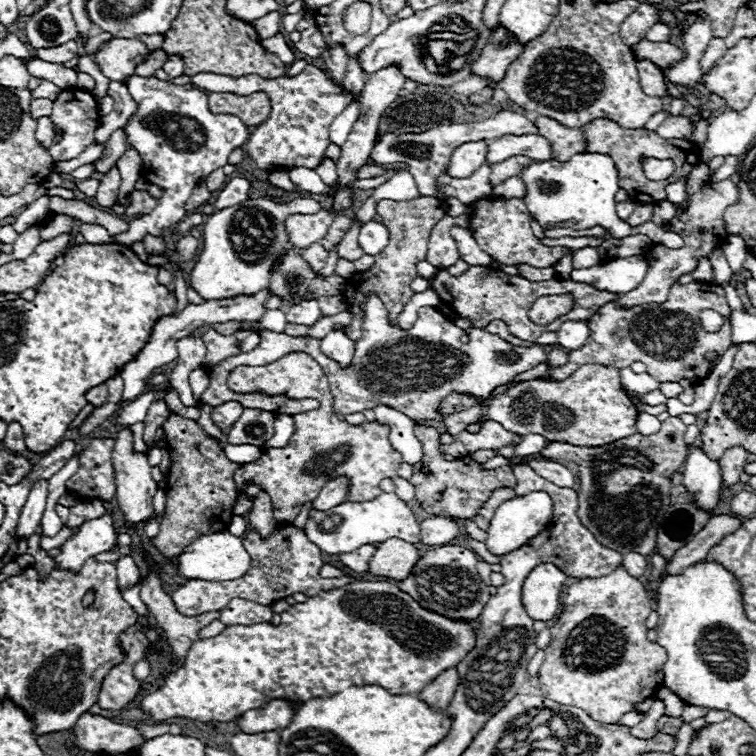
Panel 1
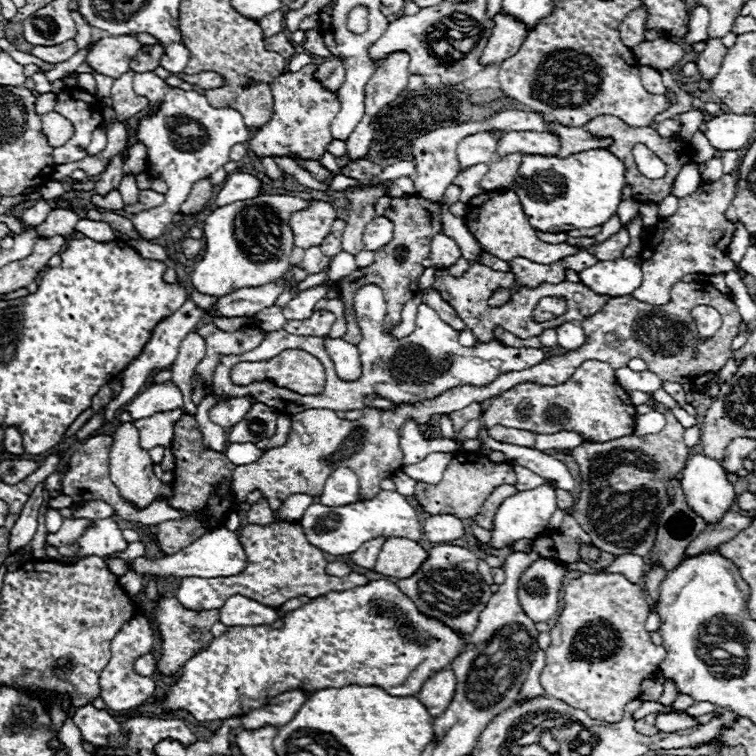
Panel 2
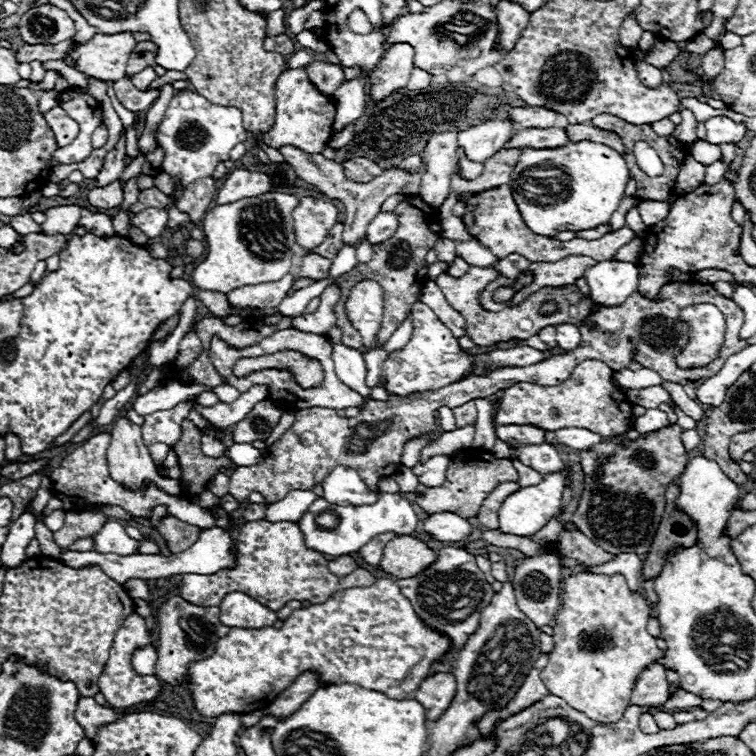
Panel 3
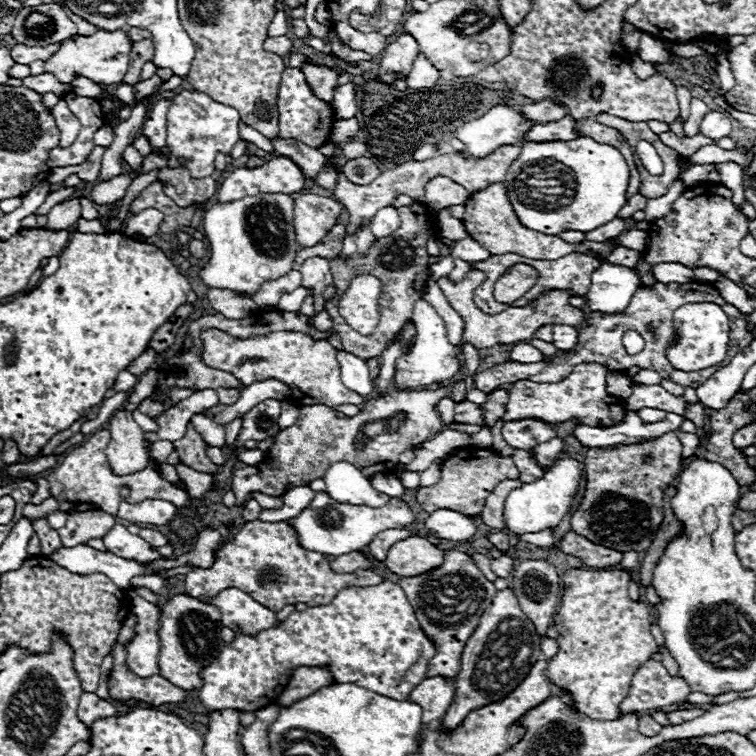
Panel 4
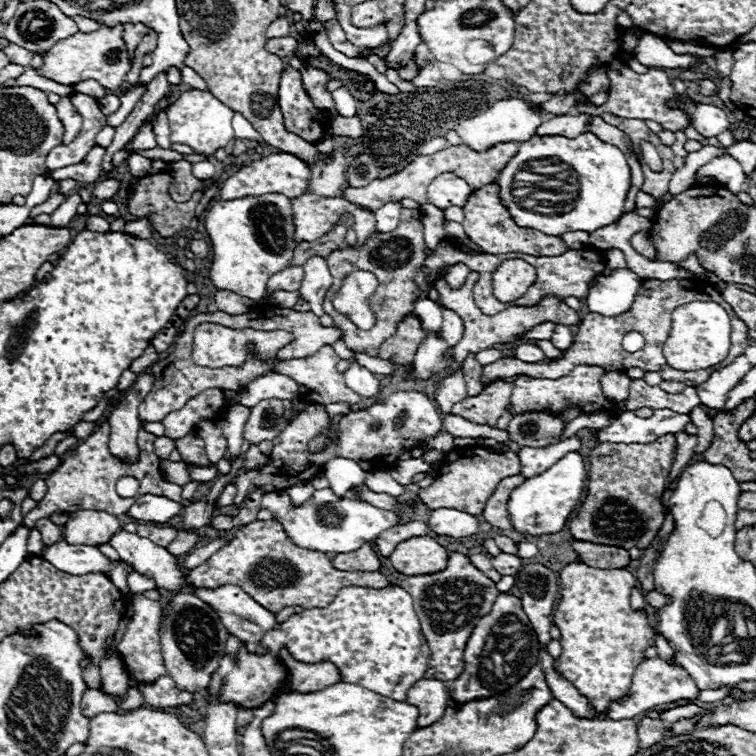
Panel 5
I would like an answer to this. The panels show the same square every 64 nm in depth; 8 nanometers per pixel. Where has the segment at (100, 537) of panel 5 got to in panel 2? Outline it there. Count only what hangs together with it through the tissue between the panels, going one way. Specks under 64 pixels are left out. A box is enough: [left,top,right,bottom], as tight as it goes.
[46,518,92,548]

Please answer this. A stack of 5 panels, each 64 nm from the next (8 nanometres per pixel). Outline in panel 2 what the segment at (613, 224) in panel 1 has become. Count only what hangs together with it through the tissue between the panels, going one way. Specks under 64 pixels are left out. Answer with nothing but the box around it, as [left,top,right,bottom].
[515,148,626,232]

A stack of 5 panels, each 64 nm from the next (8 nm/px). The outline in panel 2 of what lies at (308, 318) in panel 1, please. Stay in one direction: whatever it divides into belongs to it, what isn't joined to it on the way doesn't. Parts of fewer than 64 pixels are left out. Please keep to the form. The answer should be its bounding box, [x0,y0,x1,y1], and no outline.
[282,286,326,320]

